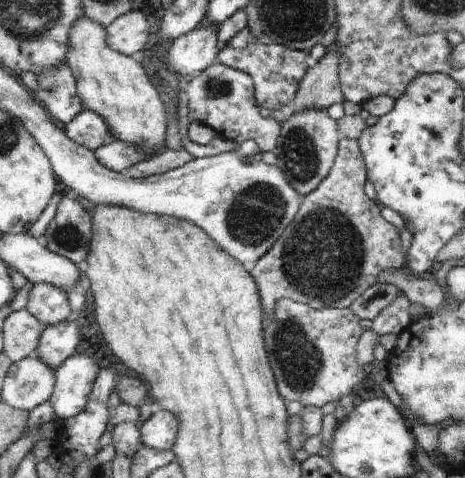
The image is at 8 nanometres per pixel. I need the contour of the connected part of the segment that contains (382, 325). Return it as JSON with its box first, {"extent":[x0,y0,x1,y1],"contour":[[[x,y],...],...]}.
{"extent":[371,293,413,336],"contour":[[[400,293],[373,320],[371,329],[377,336],[382,334],[399,335],[403,330],[406,330],[406,326],[413,322],[408,311],[410,304],[405,293]]]}

